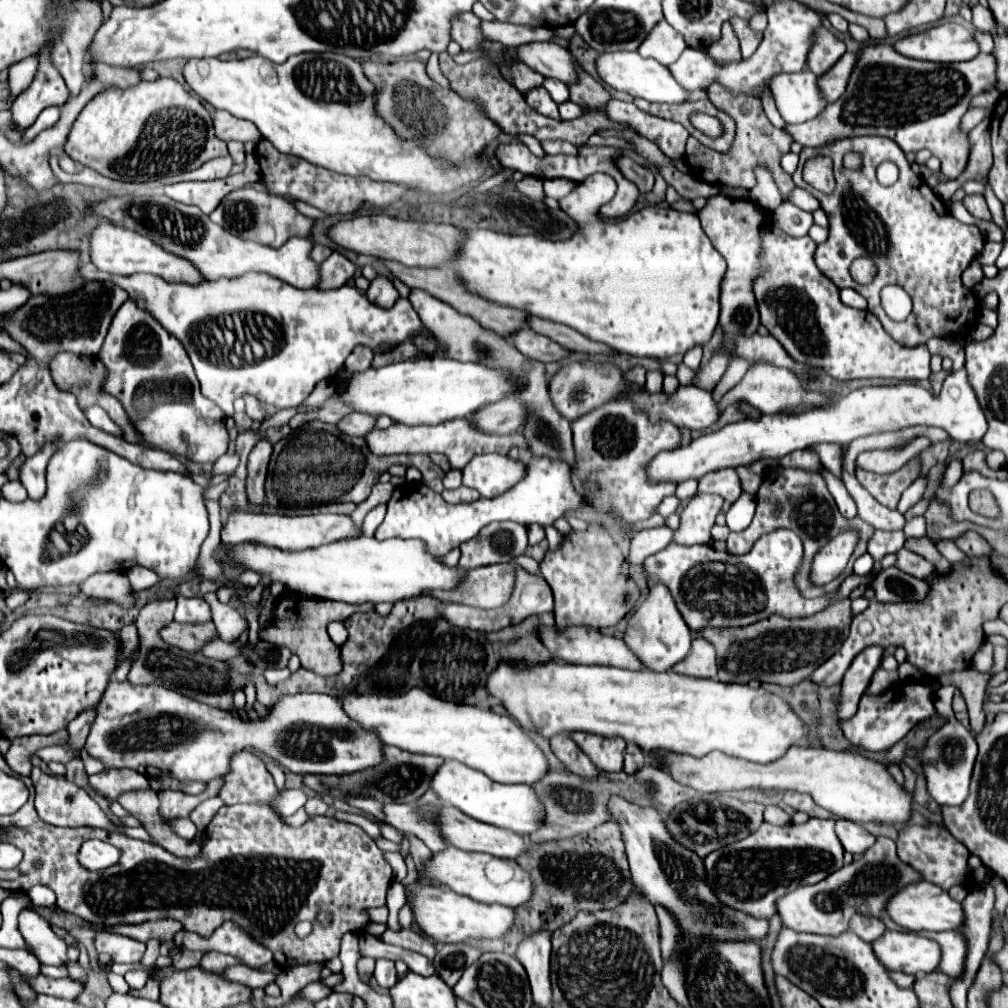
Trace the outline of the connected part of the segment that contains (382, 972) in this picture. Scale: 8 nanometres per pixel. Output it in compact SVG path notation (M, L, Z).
M378 959L376 961L376 971L374 971L374 977L378 981L378 985L390 989L396 985L398 977L396 977L396 969L394 969L394 961L390 959Z

